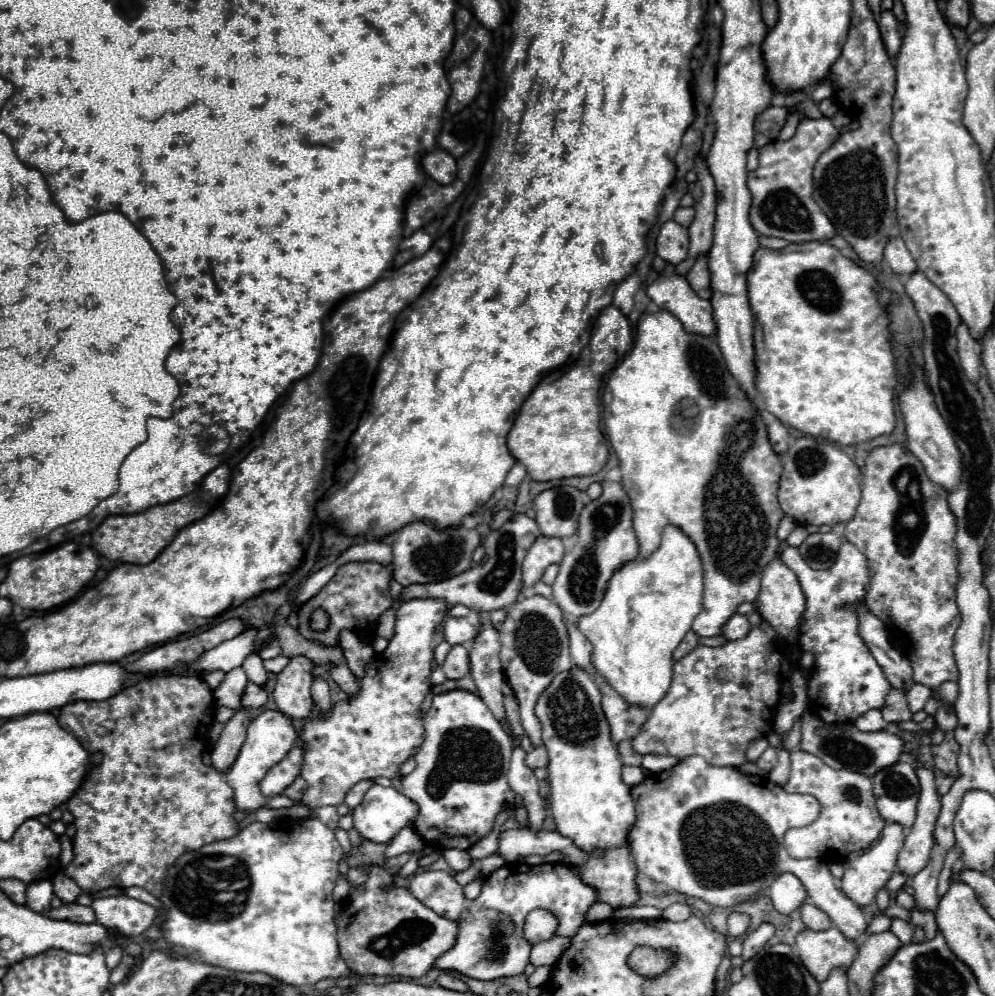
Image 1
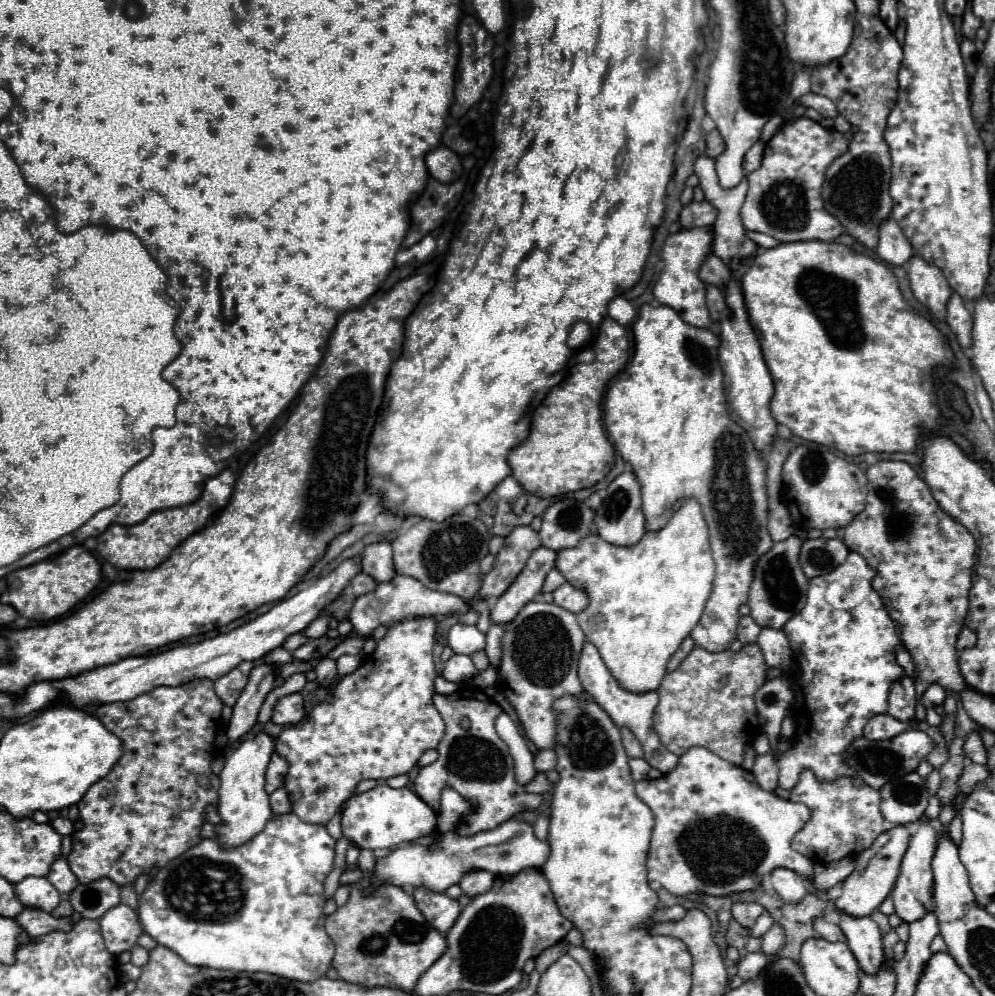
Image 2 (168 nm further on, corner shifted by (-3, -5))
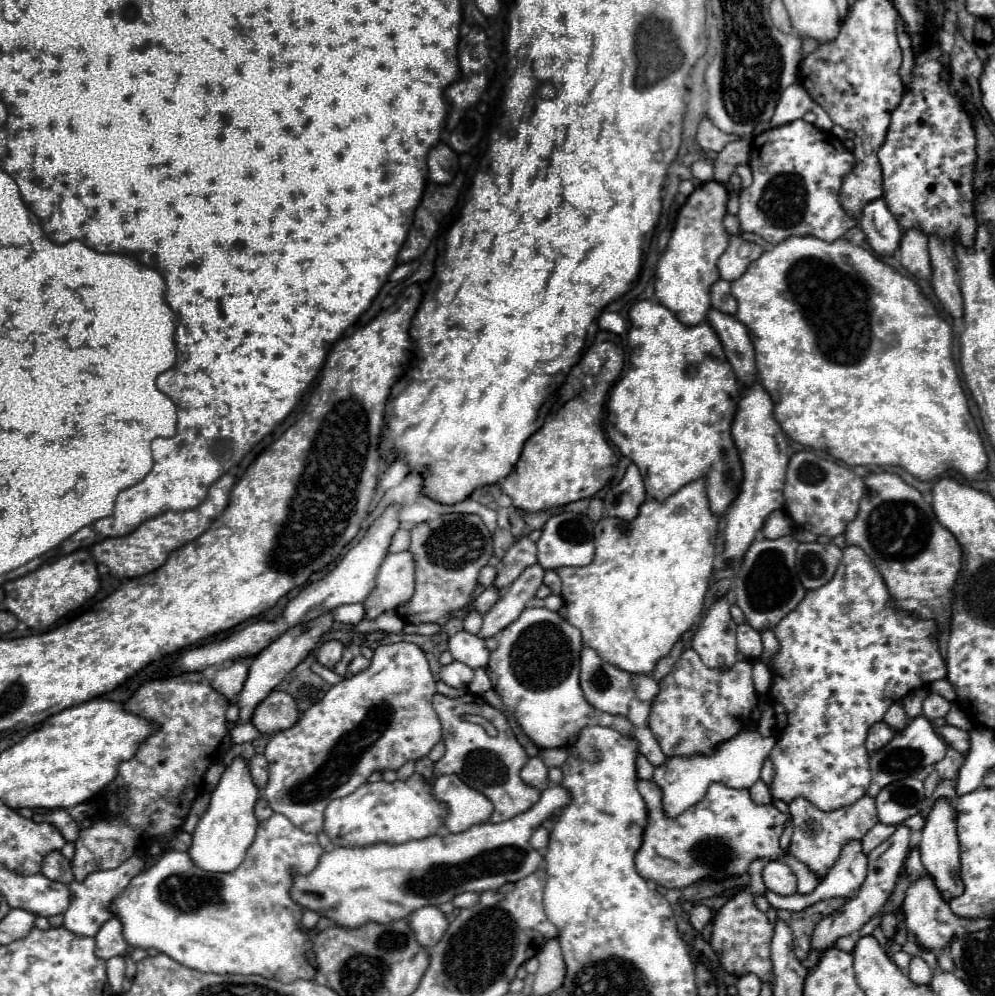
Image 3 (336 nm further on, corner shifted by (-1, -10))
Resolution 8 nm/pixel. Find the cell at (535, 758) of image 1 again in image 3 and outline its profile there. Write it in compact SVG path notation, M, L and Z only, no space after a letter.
M543 749L539 757L543 759L547 767L561 767L561 763L567 759L567 751L565 749Z

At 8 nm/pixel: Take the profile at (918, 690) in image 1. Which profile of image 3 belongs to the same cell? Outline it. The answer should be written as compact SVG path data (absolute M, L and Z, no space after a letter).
M929 693L929 695L925 697L925 701L923 701L923 715L925 715L927 719L945 717L949 709L951 709L951 703L949 703L945 697L937 695L937 693Z

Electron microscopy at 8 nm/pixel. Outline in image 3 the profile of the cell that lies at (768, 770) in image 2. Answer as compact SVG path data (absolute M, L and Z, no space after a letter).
M761 779L749 789L749 793L751 793L751 799L755 803L759 803L759 805L765 805L765 803L771 803L773 801L771 791L769 791L769 785L765 785Z

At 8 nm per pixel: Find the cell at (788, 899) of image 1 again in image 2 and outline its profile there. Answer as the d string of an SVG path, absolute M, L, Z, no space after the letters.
M775 868L771 872L771 884L787 904L799 902L809 892L807 880L789 868Z

